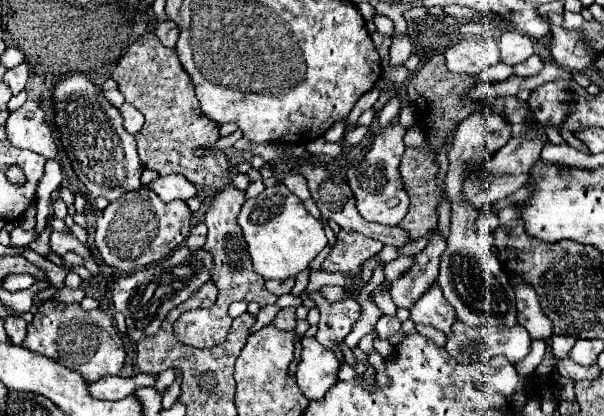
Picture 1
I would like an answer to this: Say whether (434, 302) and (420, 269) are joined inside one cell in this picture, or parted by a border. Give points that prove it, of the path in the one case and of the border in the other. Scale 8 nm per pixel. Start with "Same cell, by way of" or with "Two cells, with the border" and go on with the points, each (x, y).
Two cells, with the border (409, 309), (412, 307), (413, 302), (416, 302), (417, 298), (420, 298), (421, 294), (424, 294), (425, 290), (436, 281)

